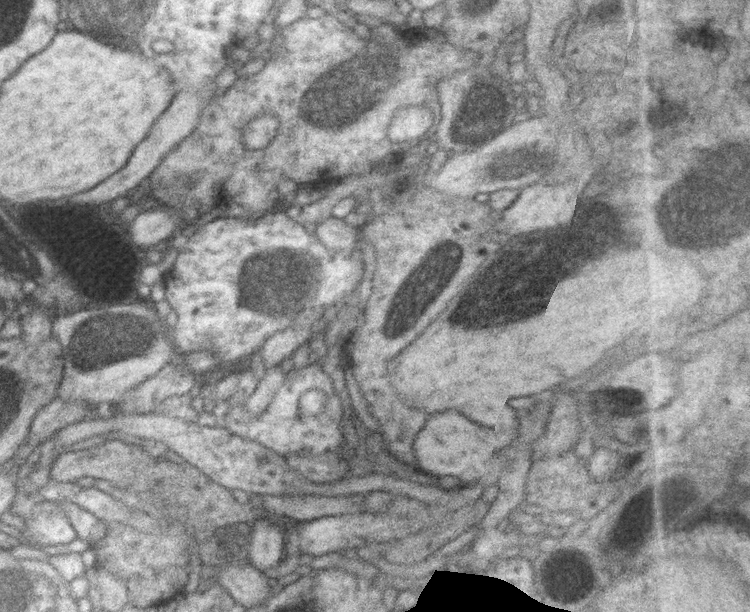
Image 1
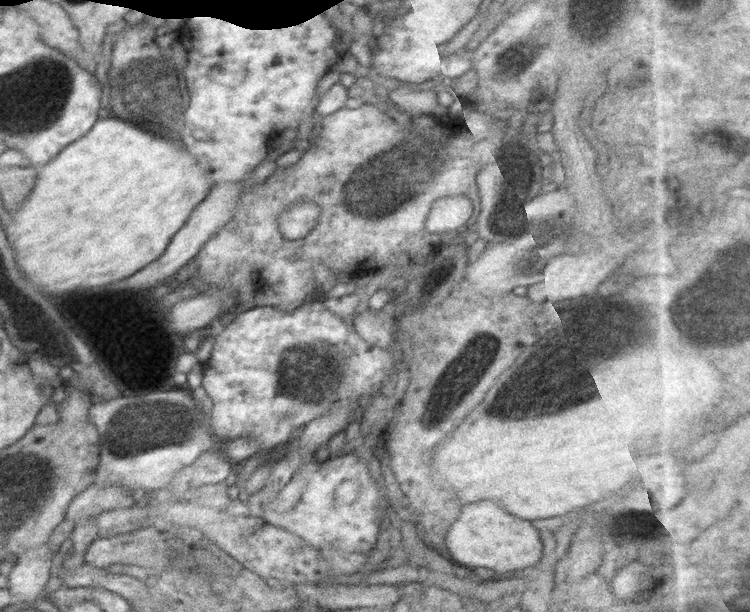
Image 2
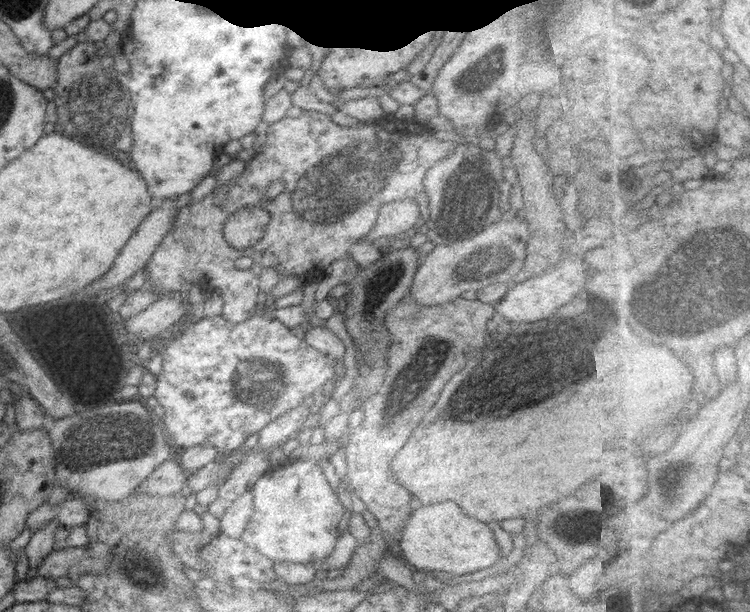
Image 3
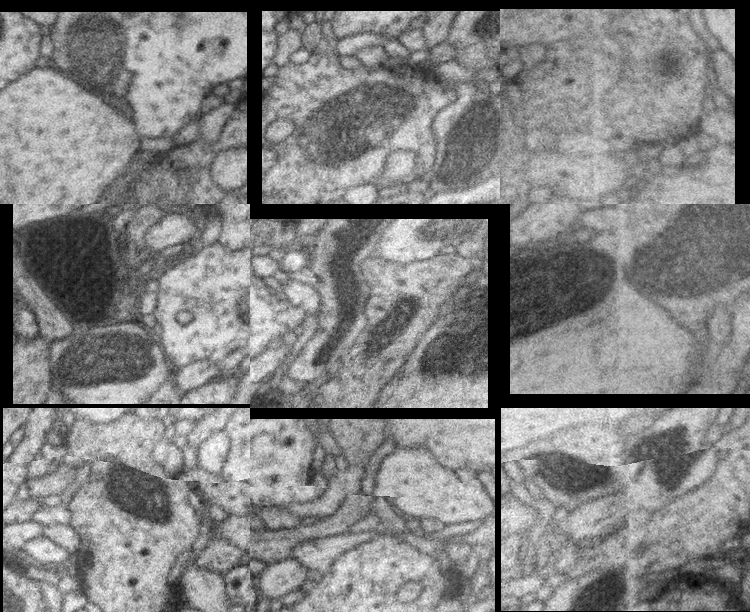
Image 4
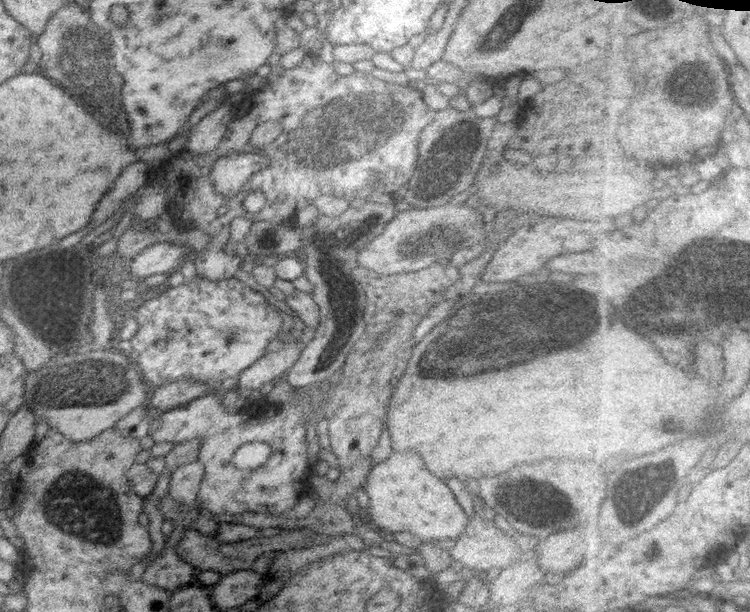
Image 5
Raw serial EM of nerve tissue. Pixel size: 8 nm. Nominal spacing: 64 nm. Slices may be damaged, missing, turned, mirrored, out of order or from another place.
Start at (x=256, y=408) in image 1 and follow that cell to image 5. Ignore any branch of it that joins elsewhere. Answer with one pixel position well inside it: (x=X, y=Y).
(x=185, y=480)

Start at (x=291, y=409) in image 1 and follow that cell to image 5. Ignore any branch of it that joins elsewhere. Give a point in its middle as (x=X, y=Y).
(x=275, y=488)

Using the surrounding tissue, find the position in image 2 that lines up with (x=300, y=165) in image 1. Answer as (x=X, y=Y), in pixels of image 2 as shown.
(x=338, y=255)

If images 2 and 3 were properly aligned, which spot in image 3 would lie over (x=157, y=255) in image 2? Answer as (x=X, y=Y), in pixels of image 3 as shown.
(x=105, y=268)

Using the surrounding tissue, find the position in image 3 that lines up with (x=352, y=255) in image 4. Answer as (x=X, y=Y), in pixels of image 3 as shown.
(x=376, y=304)

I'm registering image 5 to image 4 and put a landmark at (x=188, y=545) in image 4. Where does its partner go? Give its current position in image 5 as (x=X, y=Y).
(x=134, y=565)

